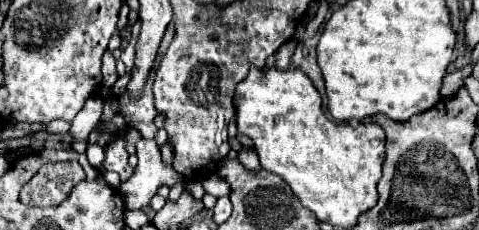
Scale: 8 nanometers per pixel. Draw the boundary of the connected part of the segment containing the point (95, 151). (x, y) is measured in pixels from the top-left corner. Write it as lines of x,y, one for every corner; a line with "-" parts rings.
95,143
95,145
87,145
87,159
89,159
89,163
95,167
95,169
99,169
99,167
103,167
103,157
105,157
105,151

